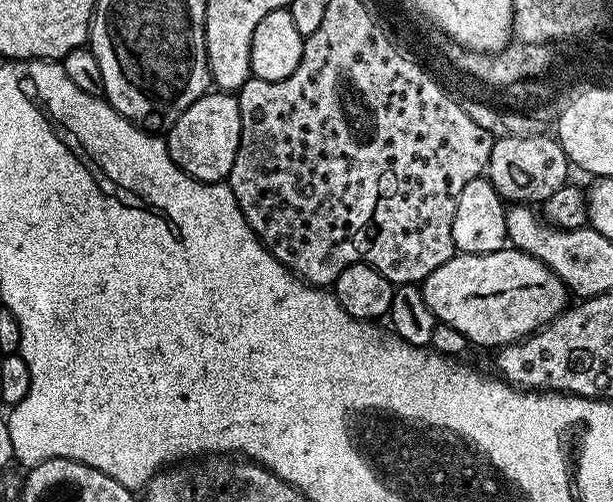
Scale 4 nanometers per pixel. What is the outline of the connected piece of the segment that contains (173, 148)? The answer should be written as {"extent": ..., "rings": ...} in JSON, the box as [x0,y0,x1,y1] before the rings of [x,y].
{"extent":[166,92,241,182],"rings":[[[231,92],[202,94],[166,131],[167,151],[181,169],[202,182],[221,182],[230,179],[233,160],[241,144],[241,112],[239,99]]]}

